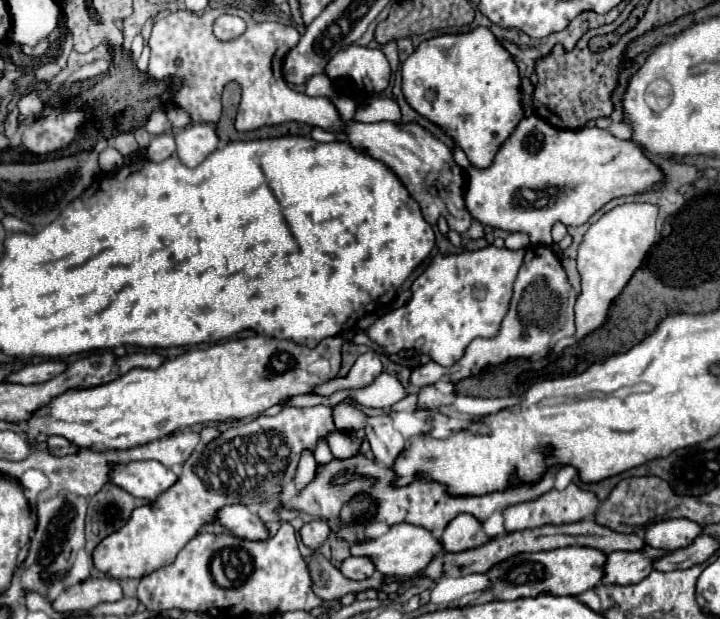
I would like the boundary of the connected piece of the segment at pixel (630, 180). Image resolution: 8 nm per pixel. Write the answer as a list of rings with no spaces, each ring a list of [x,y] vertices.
[[[528,116],[516,126],[488,168],[470,166],[464,172],[468,214],[490,228],[526,232],[538,246],[548,246],[554,222],[580,226],[612,198],[648,192],[662,184],[658,166],[632,140],[620,140],[596,126],[560,130],[538,116]]]

